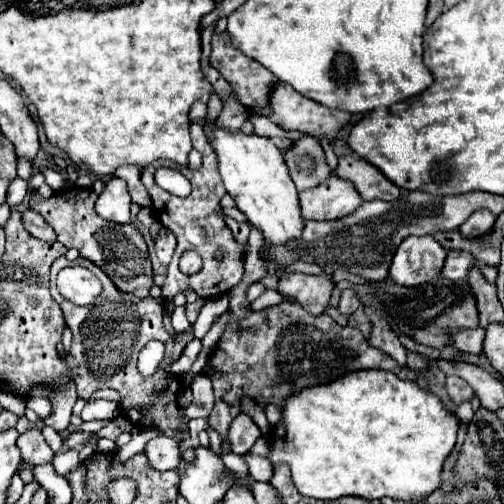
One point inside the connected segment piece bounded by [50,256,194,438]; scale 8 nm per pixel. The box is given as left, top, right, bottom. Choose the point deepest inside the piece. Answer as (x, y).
(106, 338)

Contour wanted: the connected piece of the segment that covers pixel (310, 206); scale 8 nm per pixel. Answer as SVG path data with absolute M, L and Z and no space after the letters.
M322 140L322 148L326 152L326 162L330 162L330 178L326 184L300 192L302 216L306 220L338 220L352 214L362 204L354 184L334 174L338 158L332 152L332 146Z

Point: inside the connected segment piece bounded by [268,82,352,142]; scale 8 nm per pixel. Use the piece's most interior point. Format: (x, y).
(292, 111)

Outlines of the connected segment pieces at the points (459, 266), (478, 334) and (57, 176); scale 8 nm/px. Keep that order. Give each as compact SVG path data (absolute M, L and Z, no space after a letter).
M450 250L440 276L456 282L456 280L462 280L470 272L470 266L476 266L476 260L470 258L470 254L460 250Z
M474 328L474 330L456 330L452 334L452 344L466 354L482 354L482 344L484 344L484 328Z
M51 168L45 169L43 172L43 175L45 177L45 182L56 192L59 191L64 182L65 178L64 176Z

